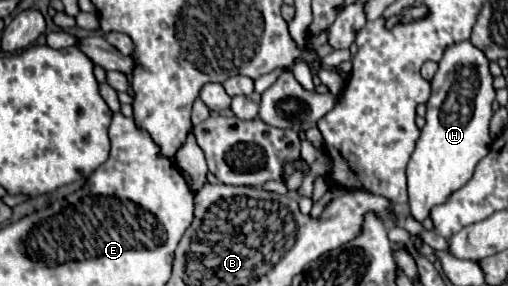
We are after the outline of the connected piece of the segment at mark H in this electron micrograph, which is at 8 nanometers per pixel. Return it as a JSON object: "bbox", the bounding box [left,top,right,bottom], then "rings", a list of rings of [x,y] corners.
{"bbox":[408,40,492,224],"rings":[[[468,40],[446,48],[432,80],[432,96],[426,102],[426,126],[422,128],[422,136],[408,162],[408,206],[410,216],[420,224],[430,216],[434,206],[444,204],[472,178],[476,164],[488,154],[492,144],[492,102],[492,76],[482,50]]]}

